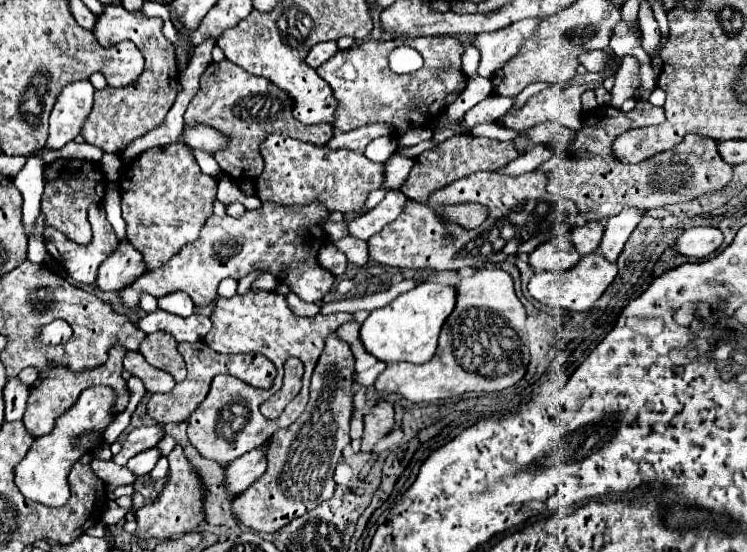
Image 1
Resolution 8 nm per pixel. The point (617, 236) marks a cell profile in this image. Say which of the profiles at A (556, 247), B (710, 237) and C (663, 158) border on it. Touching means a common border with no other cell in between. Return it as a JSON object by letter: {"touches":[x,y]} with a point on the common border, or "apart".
{"A":"apart","B":"apart","C":{"touches":[622,209]}}

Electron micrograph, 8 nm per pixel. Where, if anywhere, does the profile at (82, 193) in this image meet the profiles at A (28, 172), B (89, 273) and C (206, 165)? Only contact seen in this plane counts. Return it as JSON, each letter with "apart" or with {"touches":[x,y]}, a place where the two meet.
{"A":{"touches":[43,189]},"B":{"touches":[73,240]},"C":"apart"}

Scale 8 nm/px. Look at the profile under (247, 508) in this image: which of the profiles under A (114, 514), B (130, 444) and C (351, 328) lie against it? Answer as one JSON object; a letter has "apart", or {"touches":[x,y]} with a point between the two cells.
{"A":"apart","B":"apart","C":{"touches":[342,339]}}

